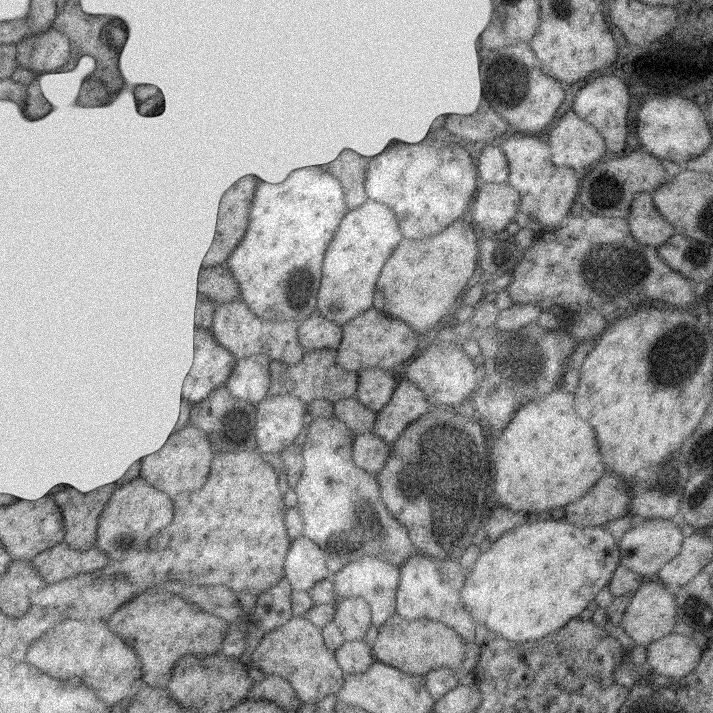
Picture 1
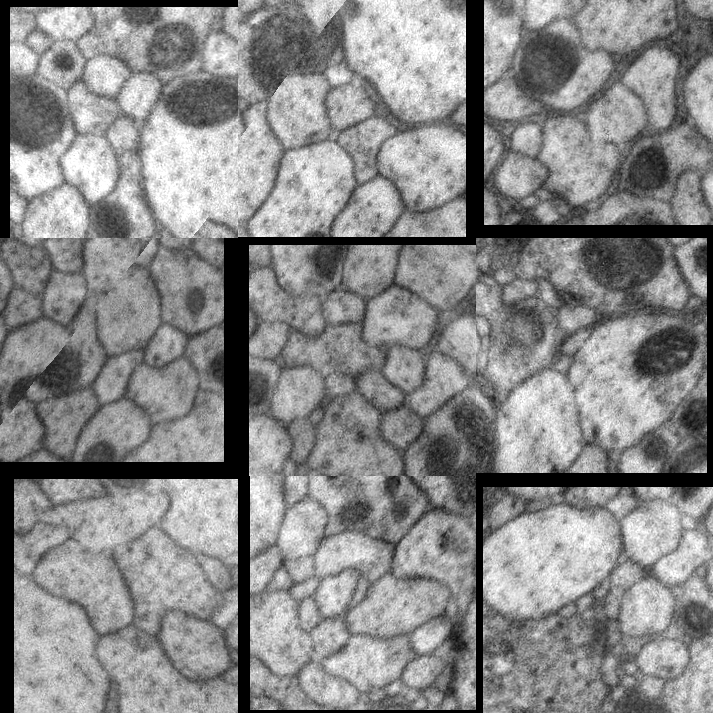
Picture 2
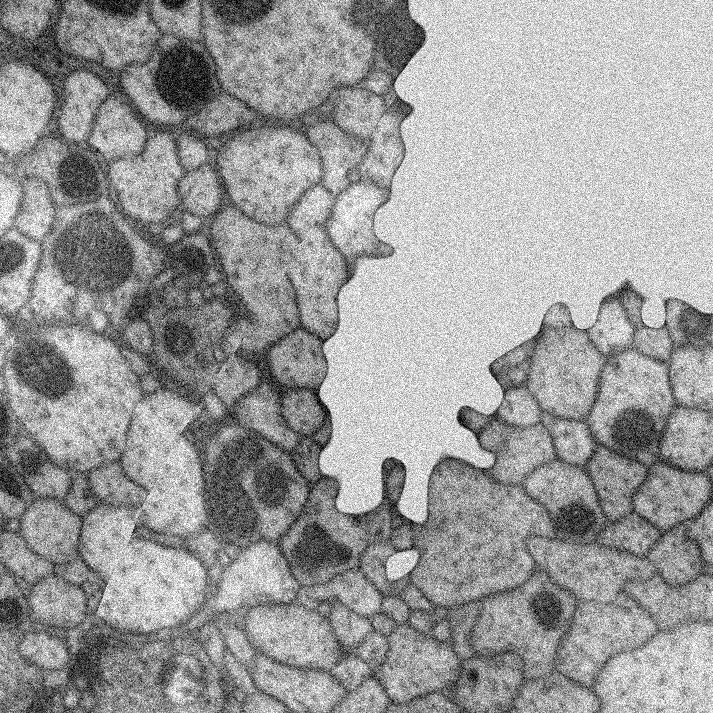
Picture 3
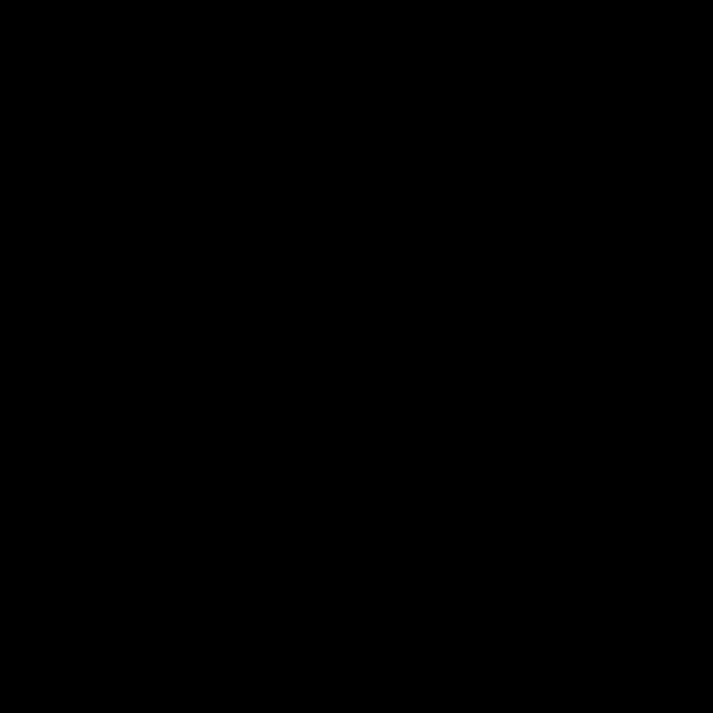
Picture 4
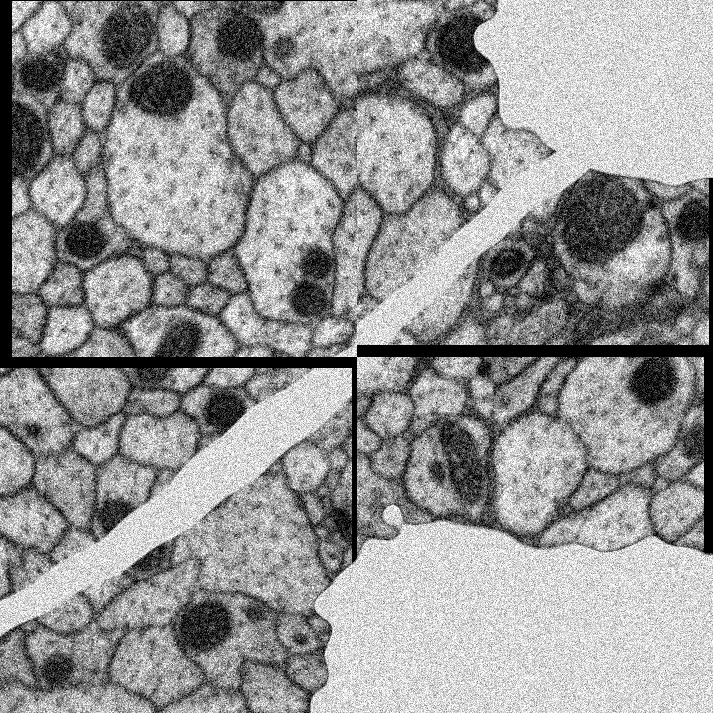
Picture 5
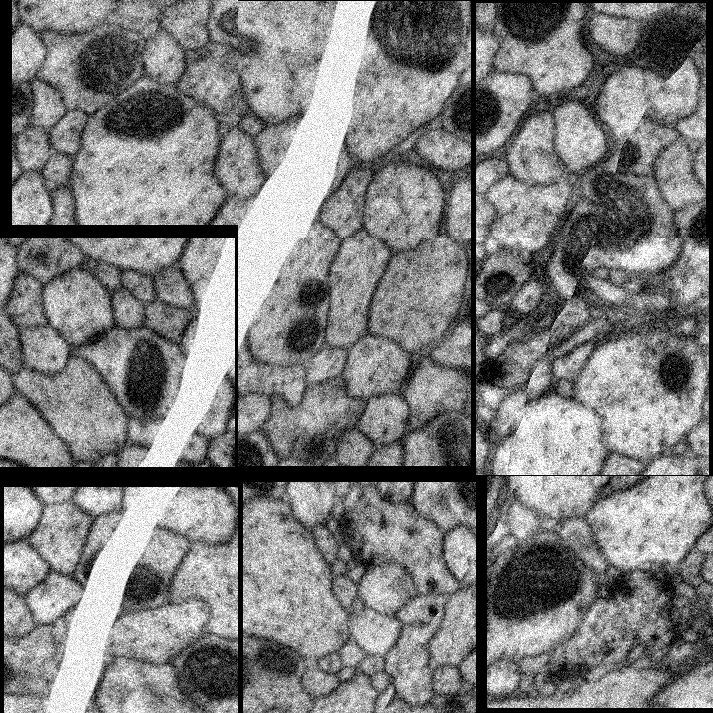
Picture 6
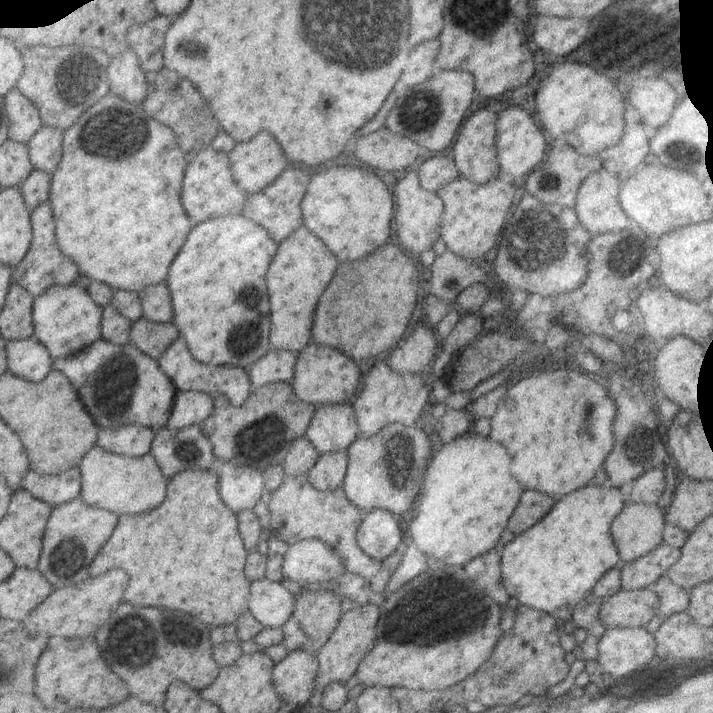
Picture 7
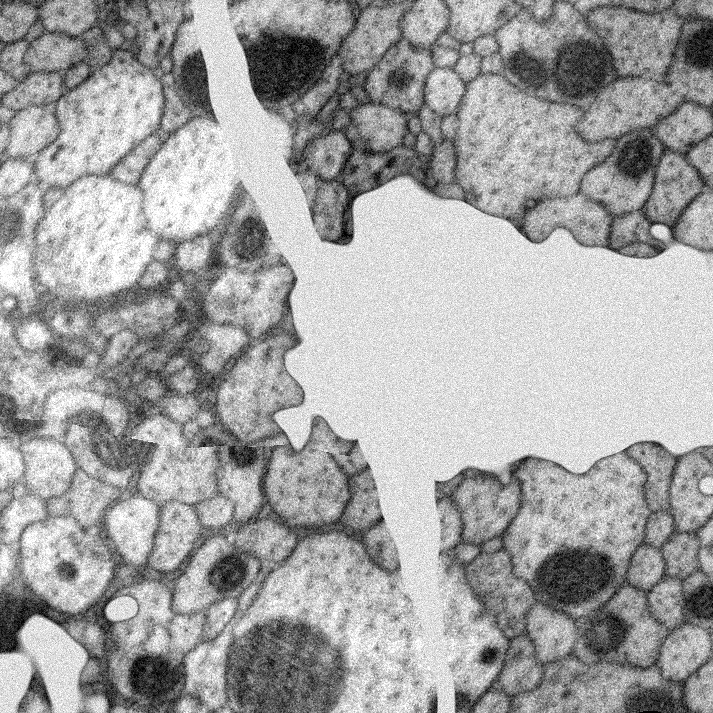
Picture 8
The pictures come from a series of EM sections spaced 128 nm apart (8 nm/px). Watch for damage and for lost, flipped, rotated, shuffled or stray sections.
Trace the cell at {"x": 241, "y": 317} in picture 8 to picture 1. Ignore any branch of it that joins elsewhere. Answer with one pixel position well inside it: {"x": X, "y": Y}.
{"x": 408, "y": 401}

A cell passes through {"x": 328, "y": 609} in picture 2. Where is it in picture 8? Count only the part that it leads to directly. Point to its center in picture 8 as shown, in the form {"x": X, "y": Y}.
{"x": 399, "y": 79}

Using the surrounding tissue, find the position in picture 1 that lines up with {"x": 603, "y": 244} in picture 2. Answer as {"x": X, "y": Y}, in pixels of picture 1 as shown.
{"x": 587, "y": 251}

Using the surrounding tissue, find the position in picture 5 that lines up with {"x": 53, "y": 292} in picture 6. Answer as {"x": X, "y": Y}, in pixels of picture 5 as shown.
{"x": 90, "y": 276}

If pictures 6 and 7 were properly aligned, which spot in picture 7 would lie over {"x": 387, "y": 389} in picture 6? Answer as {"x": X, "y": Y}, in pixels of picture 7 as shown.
{"x": 337, "y": 398}

